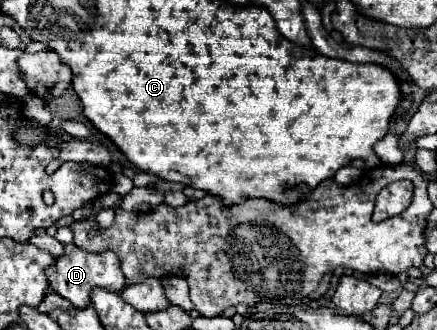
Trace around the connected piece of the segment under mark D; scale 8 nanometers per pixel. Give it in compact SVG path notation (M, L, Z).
M74 244L64 246L64 256L56 258L56 264L52 264L50 268L46 268L46 276L50 280L50 288L64 296L66 300L72 302L74 308L84 310L88 306L92 306L90 302L90 292L94 288L104 288L110 292L122 292L126 288L126 278L120 272L120 262L118 256L114 252L100 252L100 254L92 254L92 252L84 252Z

